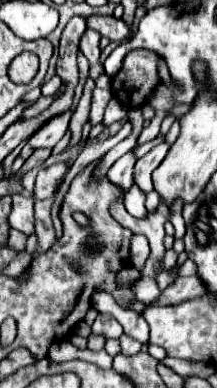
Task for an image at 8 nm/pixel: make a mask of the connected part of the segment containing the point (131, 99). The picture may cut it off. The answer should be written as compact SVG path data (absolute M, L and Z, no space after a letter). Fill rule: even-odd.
M151 50L129 51L123 61L123 69L113 77L112 94L129 109L143 105L159 83L158 59Z

